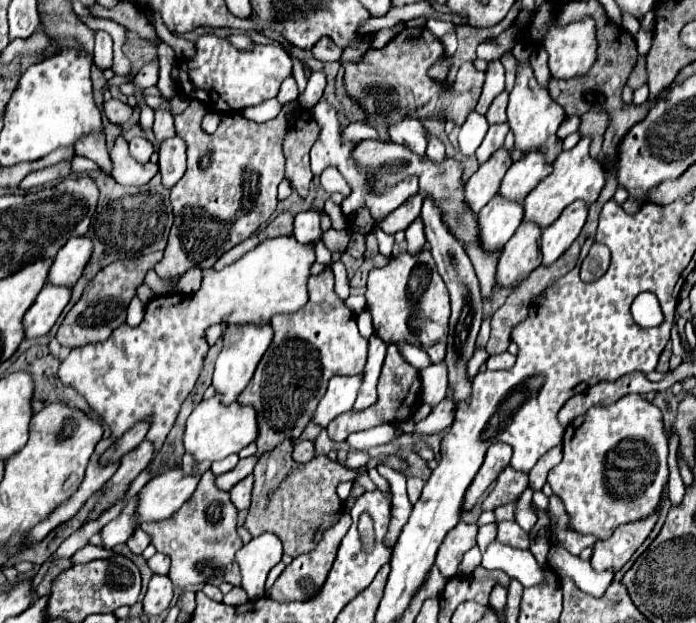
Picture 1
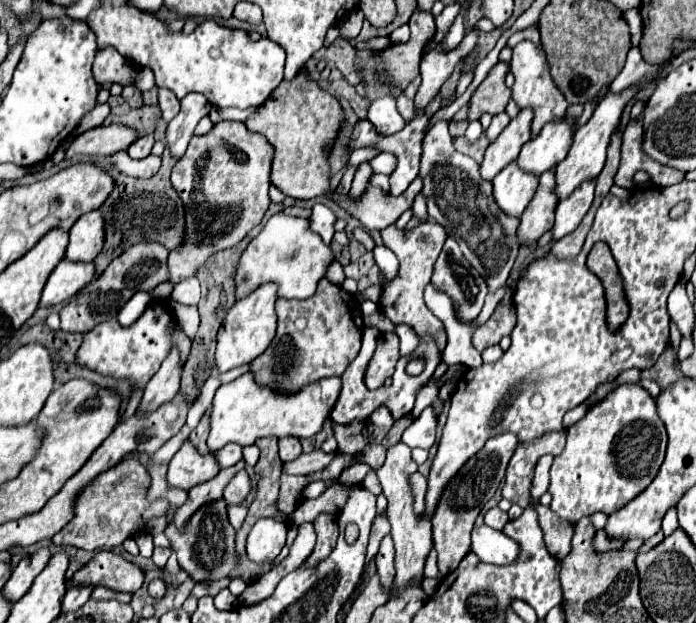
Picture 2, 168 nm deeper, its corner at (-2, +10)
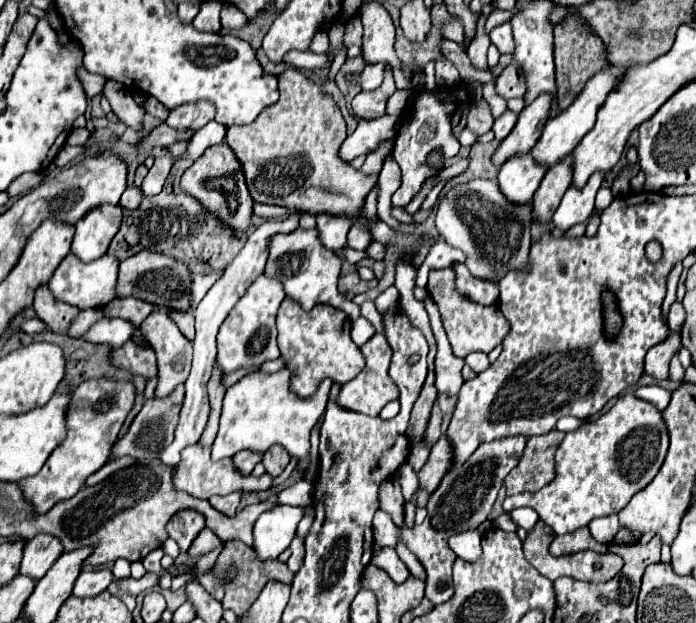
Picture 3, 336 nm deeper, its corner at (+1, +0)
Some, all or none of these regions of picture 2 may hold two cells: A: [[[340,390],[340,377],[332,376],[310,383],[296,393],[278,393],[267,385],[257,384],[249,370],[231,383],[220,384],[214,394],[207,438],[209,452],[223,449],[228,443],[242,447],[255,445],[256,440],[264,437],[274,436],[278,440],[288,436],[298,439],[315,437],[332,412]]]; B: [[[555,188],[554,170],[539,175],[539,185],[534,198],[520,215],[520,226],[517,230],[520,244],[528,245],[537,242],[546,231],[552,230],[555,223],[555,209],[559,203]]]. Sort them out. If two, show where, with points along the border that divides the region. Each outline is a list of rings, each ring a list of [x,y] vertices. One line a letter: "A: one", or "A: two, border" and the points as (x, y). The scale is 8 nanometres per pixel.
A: one
B: one

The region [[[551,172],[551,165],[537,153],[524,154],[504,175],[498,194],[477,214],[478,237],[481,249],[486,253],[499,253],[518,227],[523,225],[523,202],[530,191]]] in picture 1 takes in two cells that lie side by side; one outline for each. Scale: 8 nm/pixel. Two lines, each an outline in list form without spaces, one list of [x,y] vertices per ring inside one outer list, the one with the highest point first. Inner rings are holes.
[[[537,153],[524,154],[504,175],[498,195],[507,201],[523,203],[530,191],[551,172],[551,165]]]
[[[497,194],[477,214],[477,223],[481,249],[499,253],[523,225],[523,203],[507,201]]]

